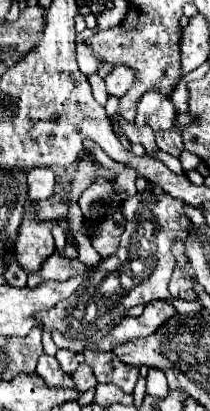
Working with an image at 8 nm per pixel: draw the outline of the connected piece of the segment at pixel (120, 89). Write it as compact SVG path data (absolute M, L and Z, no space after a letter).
M117 65L105 77L107 91L109 91L109 95L115 95L115 97L123 97L131 89L133 81L135 81L135 71L131 67L125 67L125 65Z

